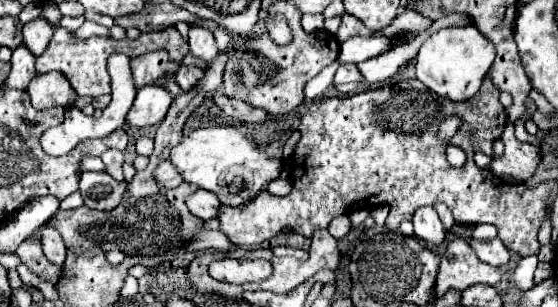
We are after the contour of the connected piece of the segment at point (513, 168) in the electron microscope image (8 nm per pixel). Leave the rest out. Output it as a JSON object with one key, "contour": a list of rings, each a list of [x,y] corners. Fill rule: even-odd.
{"contour":[[[508,124],[504,128],[504,134],[502,134],[502,142],[504,142],[504,154],[500,158],[492,158],[490,162],[490,170],[496,174],[496,176],[502,176],[502,174],[512,174],[516,176],[518,180],[526,182],[532,178],[532,174],[536,172],[538,164],[540,164],[540,154],[538,154],[538,148],[528,144],[528,142],[520,142],[516,136],[514,136],[514,126]]]}

